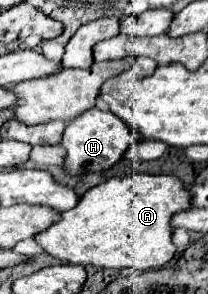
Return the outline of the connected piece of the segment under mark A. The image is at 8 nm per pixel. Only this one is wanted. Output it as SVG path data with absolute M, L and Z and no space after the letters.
M133 173L127 177L111 177L101 185L89 189L77 203L77 207L61 213L61 219L53 223L49 229L35 235L37 243L53 257L59 257L69 263L85 263L95 267L109 267L109 269L159 269L169 263L177 251L171 241L171 217L183 209L191 207L191 191L185 189L183 181L175 175L145 175Z

